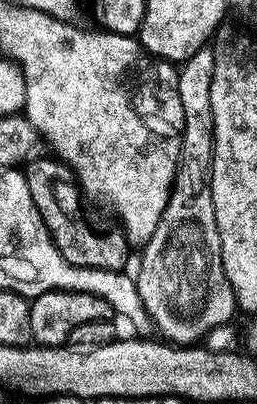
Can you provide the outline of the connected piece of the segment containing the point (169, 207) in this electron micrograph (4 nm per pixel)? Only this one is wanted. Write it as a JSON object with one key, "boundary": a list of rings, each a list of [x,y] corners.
{"boundary":[[[205,46],[199,48],[193,56],[179,65],[178,71],[178,98],[182,98],[182,122],[184,131],[182,132],[182,146],[180,147],[180,165],[176,168],[176,177],[172,183],[172,193],[166,202],[166,210],[162,210],[162,218],[158,218],[158,226],[154,234],[150,234],[150,242],[142,245],[144,252],[140,256],[140,269],[134,272],[135,282],[138,294],[141,295],[142,306],[145,307],[146,314],[152,319],[152,327],[165,341],[171,342],[177,346],[192,346],[197,342],[203,341],[213,328],[219,328],[222,324],[227,324],[233,319],[232,315],[237,315],[238,309],[235,303],[227,302],[222,308],[222,314],[209,314],[212,308],[212,300],[216,290],[215,284],[220,280],[220,275],[224,273],[222,266],[222,242],[218,238],[218,222],[214,218],[214,198],[212,197],[212,159],[214,158],[214,110],[210,108],[210,82],[214,82],[214,54],[211,47]]]}

